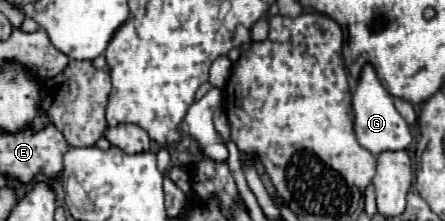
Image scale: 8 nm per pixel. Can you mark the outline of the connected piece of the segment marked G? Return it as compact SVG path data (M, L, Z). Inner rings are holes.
M366 64L362 68L362 74L356 82L356 90L352 94L352 110L354 110L356 138L358 138L360 146L364 146L368 152L372 152L374 156L380 156L382 152L388 152L388 150L408 150L408 146L412 142L410 128L408 128L406 120L394 108L392 96L384 90L384 86L380 84L380 80L370 64Z

